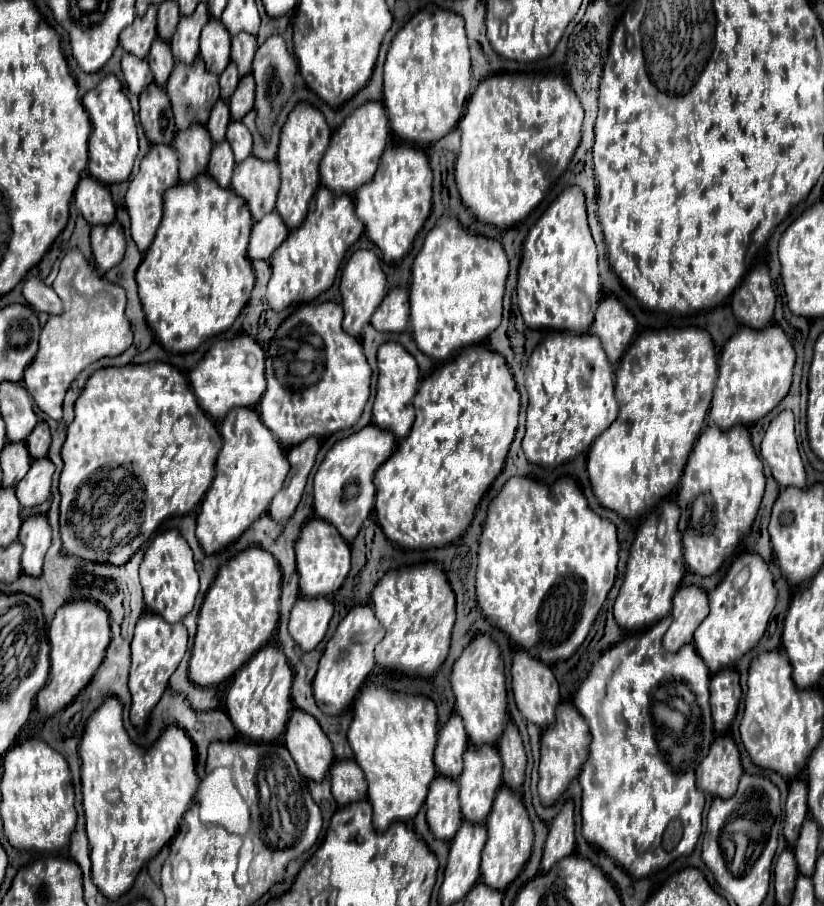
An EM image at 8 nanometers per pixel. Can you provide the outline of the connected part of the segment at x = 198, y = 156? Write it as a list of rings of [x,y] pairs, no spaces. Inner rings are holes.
[[[202,124],[180,130],[174,142],[174,150],[180,158],[180,184],[192,182],[192,178],[206,170],[210,158],[212,140],[208,136],[208,130]]]

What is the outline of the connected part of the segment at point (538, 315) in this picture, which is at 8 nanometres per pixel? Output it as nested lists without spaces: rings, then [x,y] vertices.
[[[566,188],[530,228],[518,272],[518,306],[532,330],[572,330],[586,334],[602,298],[598,252],[586,220],[580,188]]]

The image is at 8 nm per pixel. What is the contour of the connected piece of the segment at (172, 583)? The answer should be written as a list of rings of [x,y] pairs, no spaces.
[[[170,530],[152,540],[140,566],[140,582],[144,590],[142,598],[148,612],[160,614],[170,624],[182,622],[184,616],[192,612],[198,594],[198,574],[194,568],[192,550],[186,544],[186,540],[180,536],[180,532]]]

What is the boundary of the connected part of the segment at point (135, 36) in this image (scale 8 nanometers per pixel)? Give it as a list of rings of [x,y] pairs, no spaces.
[[[150,6],[144,18],[136,18],[132,26],[120,34],[120,46],[136,58],[146,58],[152,42],[156,40],[156,6]]]

